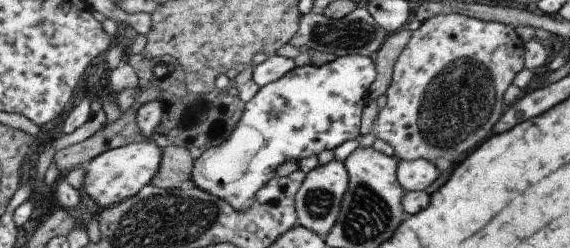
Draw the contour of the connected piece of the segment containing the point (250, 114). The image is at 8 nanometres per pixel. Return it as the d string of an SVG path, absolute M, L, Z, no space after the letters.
M348 55L337 57L321 67L306 65L296 67L284 78L263 86L247 103L244 116L235 128L232 136L221 145L206 150L195 162L190 185L200 187L211 195L223 198L237 211L249 211L255 202L259 190L271 179L274 172L286 160L302 160L312 154L320 154L330 148L338 148L342 142L360 136L362 128L362 110L368 101L368 89L376 80L377 64L373 57Z

